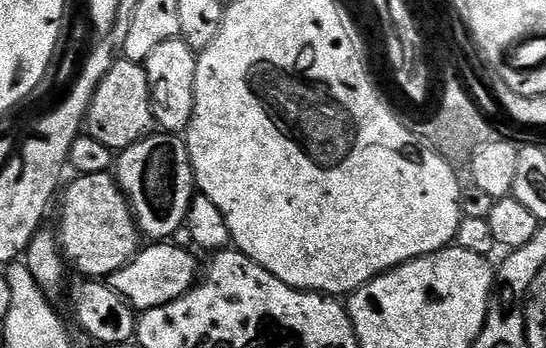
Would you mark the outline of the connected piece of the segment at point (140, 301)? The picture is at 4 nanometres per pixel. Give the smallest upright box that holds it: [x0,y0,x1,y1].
[110,243,198,311]

